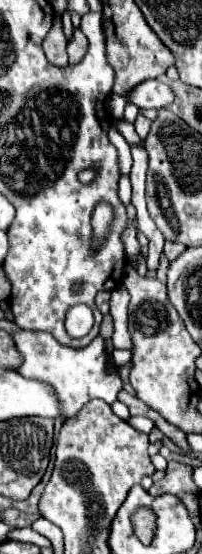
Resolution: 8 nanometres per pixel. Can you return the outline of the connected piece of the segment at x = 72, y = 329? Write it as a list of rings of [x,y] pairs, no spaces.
[[[75,305],[69,309],[67,313],[67,321],[65,321],[67,333],[71,337],[83,337],[91,331],[93,327],[93,313],[87,305]]]

